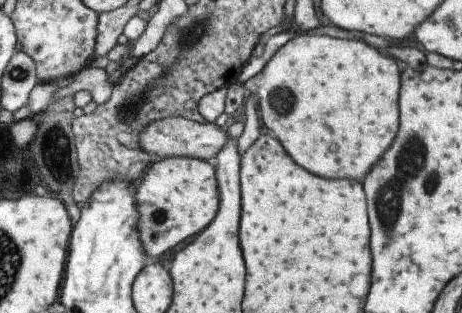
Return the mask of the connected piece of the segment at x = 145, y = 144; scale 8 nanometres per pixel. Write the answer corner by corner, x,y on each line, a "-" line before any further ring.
168,117
149,123
139,133
139,147
150,156
157,155
157,157
164,158
173,156
191,157
211,163
228,139
229,137
224,129
217,127
215,123
193,123
193,121
182,117

